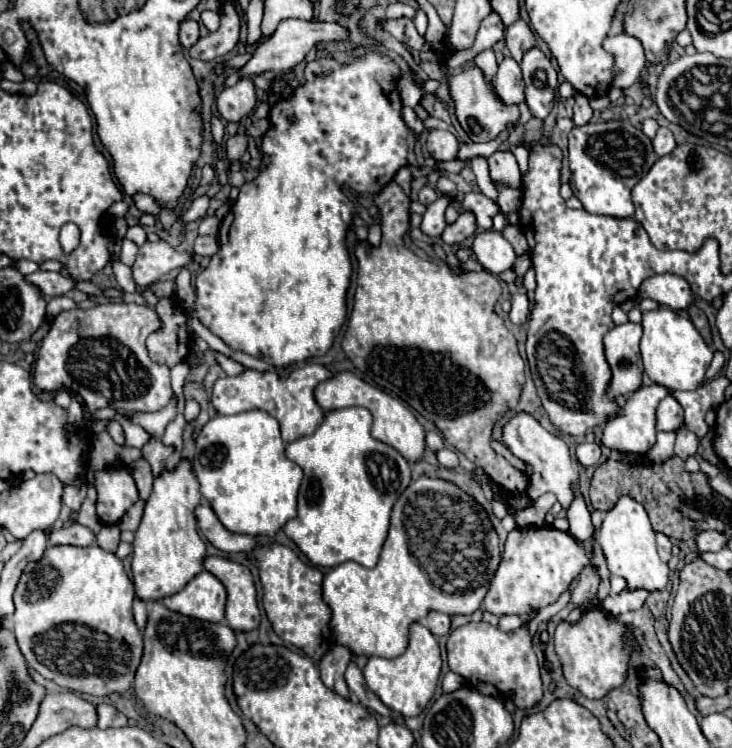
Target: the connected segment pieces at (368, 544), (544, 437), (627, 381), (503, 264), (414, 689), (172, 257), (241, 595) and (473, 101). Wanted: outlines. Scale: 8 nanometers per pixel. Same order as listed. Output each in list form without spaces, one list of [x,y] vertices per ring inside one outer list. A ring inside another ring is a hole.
[[[359,406],[333,410],[325,416],[323,424],[311,436],[287,444],[285,454],[289,460],[297,462],[305,472],[299,490],[299,514],[283,528],[287,538],[293,540],[297,548],[315,566],[333,568],[353,560],[365,568],[375,568],[381,554],[381,546],[387,538],[391,508],[403,494],[403,490],[411,484],[411,468],[395,448],[371,436],[371,412]]]
[[[517,412],[513,418],[509,418],[503,428],[501,428],[501,442],[507,446],[507,450],[521,458],[523,462],[531,464],[535,474],[531,474],[531,486],[527,492],[553,492],[557,496],[557,500],[561,502],[563,508],[567,508],[571,504],[573,498],[573,488],[579,482],[579,474],[575,472],[575,468],[571,466],[571,456],[569,456],[569,448],[567,444],[547,432],[529,412]]]
[[[625,322],[613,326],[605,338],[605,358],[611,368],[611,380],[607,386],[609,398],[619,398],[623,394],[635,392],[641,386],[643,364],[639,356],[639,340],[643,334],[641,324]]]
[[[481,232],[475,236],[473,252],[481,266],[491,274],[501,274],[515,264],[515,250],[501,232]]]
[[[415,622],[411,624],[409,634],[411,640],[403,656],[397,656],[393,660],[371,656],[363,668],[363,676],[369,690],[375,692],[387,708],[403,714],[405,718],[421,714],[421,710],[429,704],[435,694],[435,686],[441,672],[441,650],[431,630]]]
[[[165,240],[161,244],[145,244],[145,250],[139,250],[133,264],[133,278],[137,286],[149,286],[169,270],[189,264],[189,260],[189,254],[175,252]]]
[[[205,556],[203,568],[209,570],[227,590],[225,618],[233,630],[253,630],[259,626],[257,592],[251,570],[223,556]]]
[[[467,68],[463,70],[463,74],[451,76],[451,96],[455,100],[457,118],[473,142],[487,142],[495,138],[509,122],[515,122],[519,118],[519,108],[515,104],[503,104],[495,96],[495,92],[485,84],[483,72],[479,68]]]

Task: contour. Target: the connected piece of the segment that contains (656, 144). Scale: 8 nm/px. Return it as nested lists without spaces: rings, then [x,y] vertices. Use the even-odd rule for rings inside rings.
[[[659,128],[657,130],[657,136],[653,138],[653,148],[657,152],[657,156],[665,156],[665,154],[671,154],[673,148],[675,148],[675,138],[671,134],[669,128]]]

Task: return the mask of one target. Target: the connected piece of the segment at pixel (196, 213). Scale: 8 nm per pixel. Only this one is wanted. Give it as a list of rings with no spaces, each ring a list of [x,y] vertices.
[[[203,194],[203,196],[199,196],[199,198],[195,198],[195,202],[193,202],[193,206],[185,212],[185,216],[183,216],[183,220],[185,220],[185,224],[187,222],[191,222],[191,220],[197,220],[197,218],[203,218],[205,216],[205,212],[207,212],[207,208],[209,208],[209,196],[207,194]]]

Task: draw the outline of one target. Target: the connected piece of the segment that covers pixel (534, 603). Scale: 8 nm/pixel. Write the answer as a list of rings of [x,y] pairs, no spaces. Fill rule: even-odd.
[[[515,528],[505,540],[501,564],[491,580],[481,608],[499,616],[527,616],[557,602],[587,564],[589,558],[583,546],[569,532],[561,532],[555,528]]]

